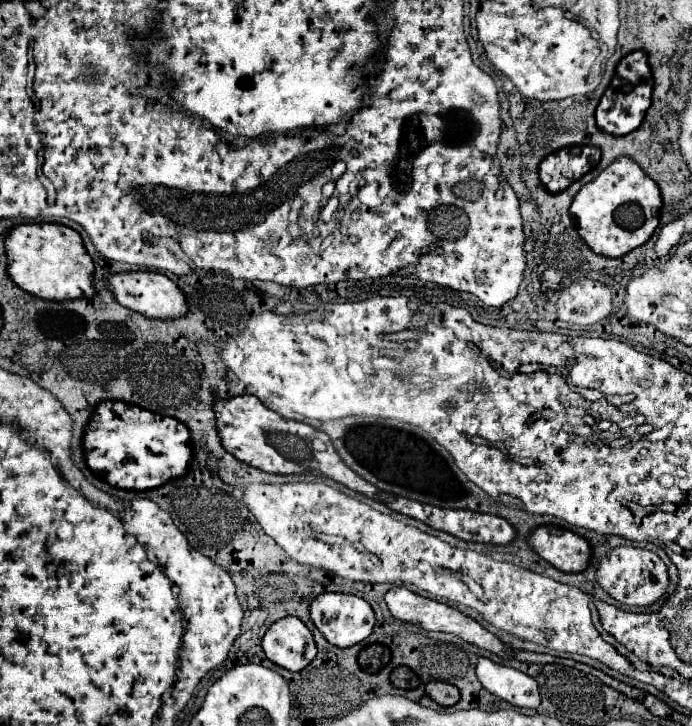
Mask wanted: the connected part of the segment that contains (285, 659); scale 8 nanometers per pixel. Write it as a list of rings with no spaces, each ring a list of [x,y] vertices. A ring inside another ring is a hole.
[[[284,617],[266,631],[262,651],[278,667],[302,671],[316,657],[316,643],[310,629],[298,617]]]

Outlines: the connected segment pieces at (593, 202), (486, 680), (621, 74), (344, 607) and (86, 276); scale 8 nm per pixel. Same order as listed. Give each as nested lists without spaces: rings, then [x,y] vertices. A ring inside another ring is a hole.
[[[618,157],[616,163],[606,167],[576,193],[570,213],[576,231],[592,251],[606,257],[622,257],[650,239],[658,227],[660,209],[662,197],[658,185],[630,157]]]
[[[482,657],[482,659],[478,659],[476,675],[484,689],[488,689],[492,695],[504,699],[506,703],[512,703],[516,707],[526,707],[526,709],[540,707],[538,685],[526,673],[506,667],[506,665],[498,665],[498,663]]]
[[[632,51],[628,53],[616,67],[616,75],[610,81],[608,89],[604,91],[598,107],[596,107],[596,123],[604,133],[610,135],[624,135],[640,127],[646,109],[650,107],[650,95],[652,95],[652,71],[648,65],[648,57],[644,51]]]
[[[322,593],[310,603],[310,619],[316,625],[316,629],[336,647],[352,647],[360,641],[364,641],[372,629],[374,629],[374,611],[372,607],[356,597],[356,595],[344,595],[344,593]]]
[[[56,223],[16,225],[4,239],[4,247],[6,275],[26,293],[42,299],[80,299],[92,295],[94,263],[74,229]]]

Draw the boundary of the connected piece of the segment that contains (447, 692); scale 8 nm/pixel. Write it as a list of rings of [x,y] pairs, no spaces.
[[[432,681],[432,683],[426,683],[426,695],[436,701],[438,705],[456,705],[458,699],[460,699],[460,691],[454,687],[454,685],[448,685],[448,683],[440,683],[440,681]]]

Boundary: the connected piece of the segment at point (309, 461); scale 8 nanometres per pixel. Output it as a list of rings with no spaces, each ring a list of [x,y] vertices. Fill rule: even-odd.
[[[238,395],[230,399],[218,399],[214,403],[214,415],[216,415],[216,431],[220,435],[222,447],[232,453],[242,463],[248,463],[252,467],[258,467],[262,471],[270,473],[294,473],[294,471],[310,471],[320,473],[326,477],[332,477],[342,483],[342,471],[348,471],[344,467],[340,455],[336,455],[336,449],[332,447],[330,439],[326,435],[306,423],[300,421],[288,421],[274,413],[272,409],[264,407],[258,397],[254,395]],[[312,439],[320,439],[326,449],[316,451],[312,447]]]

